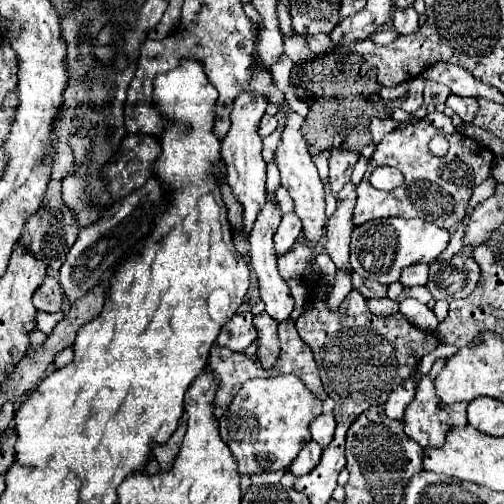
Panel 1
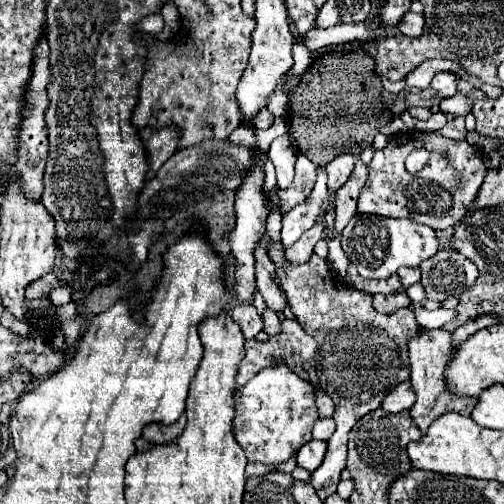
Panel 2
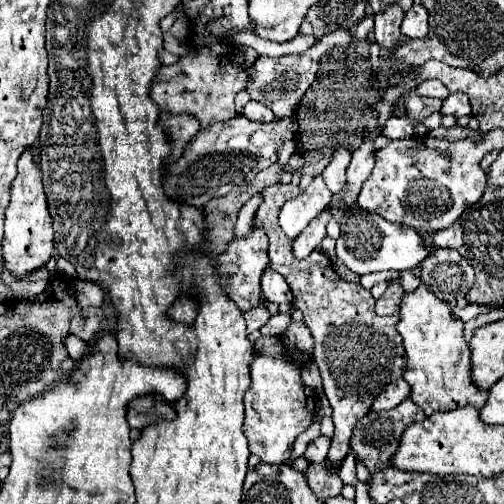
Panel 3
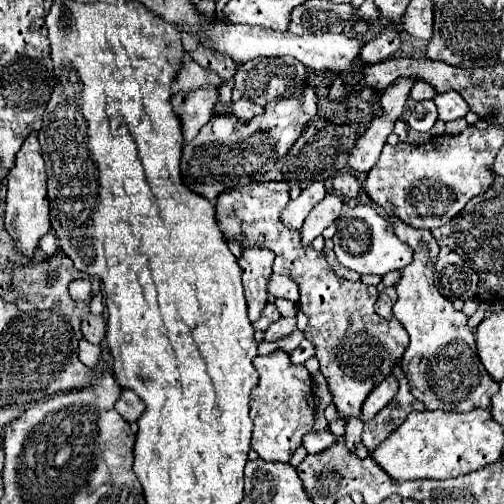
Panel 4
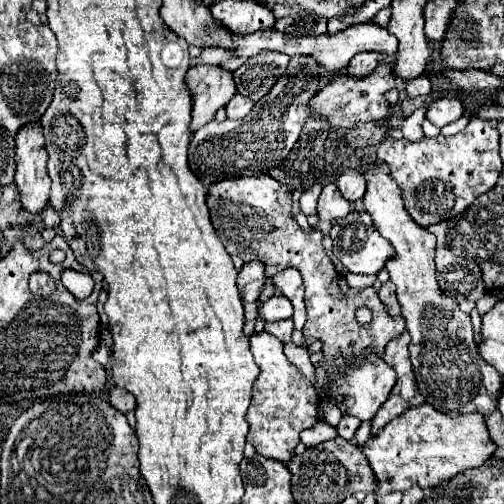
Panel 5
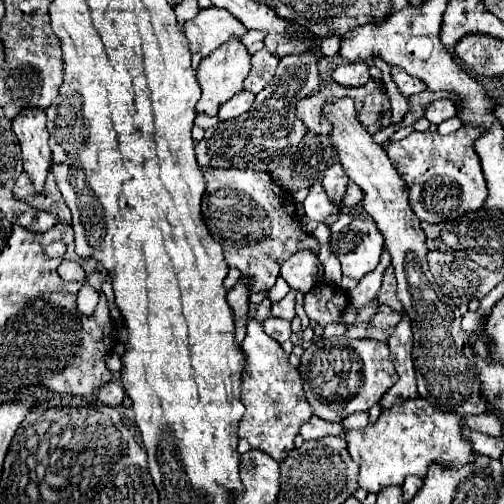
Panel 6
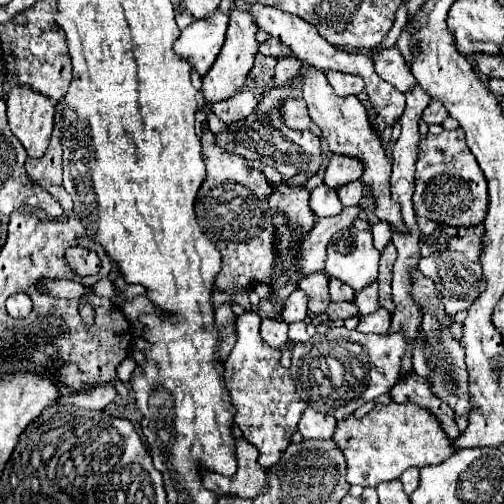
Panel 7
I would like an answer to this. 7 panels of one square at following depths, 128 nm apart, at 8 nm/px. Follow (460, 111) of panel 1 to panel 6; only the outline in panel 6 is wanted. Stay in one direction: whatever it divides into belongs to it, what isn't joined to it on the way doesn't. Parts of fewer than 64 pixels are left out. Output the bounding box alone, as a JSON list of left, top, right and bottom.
[424,98,456,124]

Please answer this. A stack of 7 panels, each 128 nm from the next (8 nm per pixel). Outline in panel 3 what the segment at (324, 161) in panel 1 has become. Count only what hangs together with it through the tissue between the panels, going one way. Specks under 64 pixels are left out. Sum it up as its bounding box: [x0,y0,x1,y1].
[280,176,332,238]

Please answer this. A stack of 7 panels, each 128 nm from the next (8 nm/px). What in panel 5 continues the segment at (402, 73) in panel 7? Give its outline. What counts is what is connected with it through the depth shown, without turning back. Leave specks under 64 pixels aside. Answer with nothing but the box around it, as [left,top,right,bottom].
[404,76,432,98]

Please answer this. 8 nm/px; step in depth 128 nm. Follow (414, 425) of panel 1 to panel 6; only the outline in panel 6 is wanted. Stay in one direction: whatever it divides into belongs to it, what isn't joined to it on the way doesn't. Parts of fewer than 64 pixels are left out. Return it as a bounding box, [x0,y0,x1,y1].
[322,100,488,418]

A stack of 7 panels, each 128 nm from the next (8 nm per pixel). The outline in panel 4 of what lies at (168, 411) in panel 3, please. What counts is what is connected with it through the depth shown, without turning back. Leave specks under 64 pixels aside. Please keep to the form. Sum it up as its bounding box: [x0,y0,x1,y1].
[116,390,144,422]

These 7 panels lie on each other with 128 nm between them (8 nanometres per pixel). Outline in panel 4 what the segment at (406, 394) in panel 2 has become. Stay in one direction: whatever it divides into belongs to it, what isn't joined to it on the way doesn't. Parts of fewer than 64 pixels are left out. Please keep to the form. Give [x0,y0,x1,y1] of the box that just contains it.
[360,376,398,422]

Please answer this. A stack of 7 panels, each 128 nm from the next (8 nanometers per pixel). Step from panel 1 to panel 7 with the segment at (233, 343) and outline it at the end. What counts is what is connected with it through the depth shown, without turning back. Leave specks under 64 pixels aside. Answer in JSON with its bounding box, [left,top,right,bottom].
[282,290,308,324]

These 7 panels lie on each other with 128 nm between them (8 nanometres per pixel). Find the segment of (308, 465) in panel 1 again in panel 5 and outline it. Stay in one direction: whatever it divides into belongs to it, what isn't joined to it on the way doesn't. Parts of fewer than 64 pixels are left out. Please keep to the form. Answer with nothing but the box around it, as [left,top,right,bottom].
[300,420,338,446]

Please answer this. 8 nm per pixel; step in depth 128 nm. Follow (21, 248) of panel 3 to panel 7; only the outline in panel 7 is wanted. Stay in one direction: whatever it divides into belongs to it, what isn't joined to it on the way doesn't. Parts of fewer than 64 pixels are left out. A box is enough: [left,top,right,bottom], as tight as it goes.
[6,84,54,158]

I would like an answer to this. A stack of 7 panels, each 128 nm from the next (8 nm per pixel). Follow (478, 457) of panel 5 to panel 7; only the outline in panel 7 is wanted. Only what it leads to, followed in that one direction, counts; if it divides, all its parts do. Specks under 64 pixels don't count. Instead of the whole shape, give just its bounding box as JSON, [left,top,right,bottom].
[332,404,454,486]

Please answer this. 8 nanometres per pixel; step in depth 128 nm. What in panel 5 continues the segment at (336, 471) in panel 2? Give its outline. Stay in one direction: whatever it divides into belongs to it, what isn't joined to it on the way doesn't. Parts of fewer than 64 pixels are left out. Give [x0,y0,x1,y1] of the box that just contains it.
[208,176,404,360]

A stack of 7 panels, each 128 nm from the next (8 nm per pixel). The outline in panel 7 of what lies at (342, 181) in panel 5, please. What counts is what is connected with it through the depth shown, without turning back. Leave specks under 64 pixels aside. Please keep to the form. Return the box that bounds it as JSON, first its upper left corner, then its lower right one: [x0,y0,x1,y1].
[338,180,364,206]

